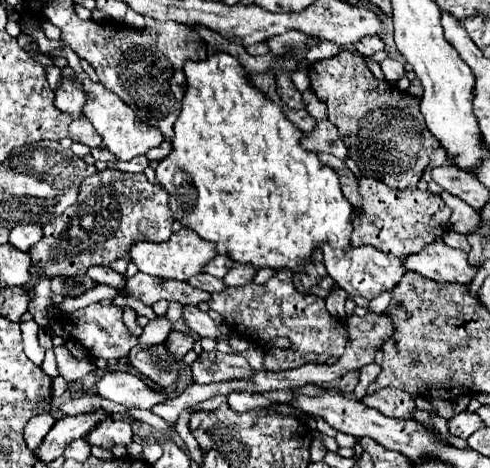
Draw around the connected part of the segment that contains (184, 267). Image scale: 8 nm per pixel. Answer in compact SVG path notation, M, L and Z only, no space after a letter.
M189 227L179 229L177 233L173 233L169 241L163 241L163 243L141 241L141 243L135 243L131 247L131 261L137 263L137 269L141 273L163 277L163 279L167 279L167 277L169 279L179 279L179 281L187 281L189 277L195 277L195 275L203 273L203 267L215 255L217 255L215 243L207 243L205 239L199 239L199 235L195 235Z

